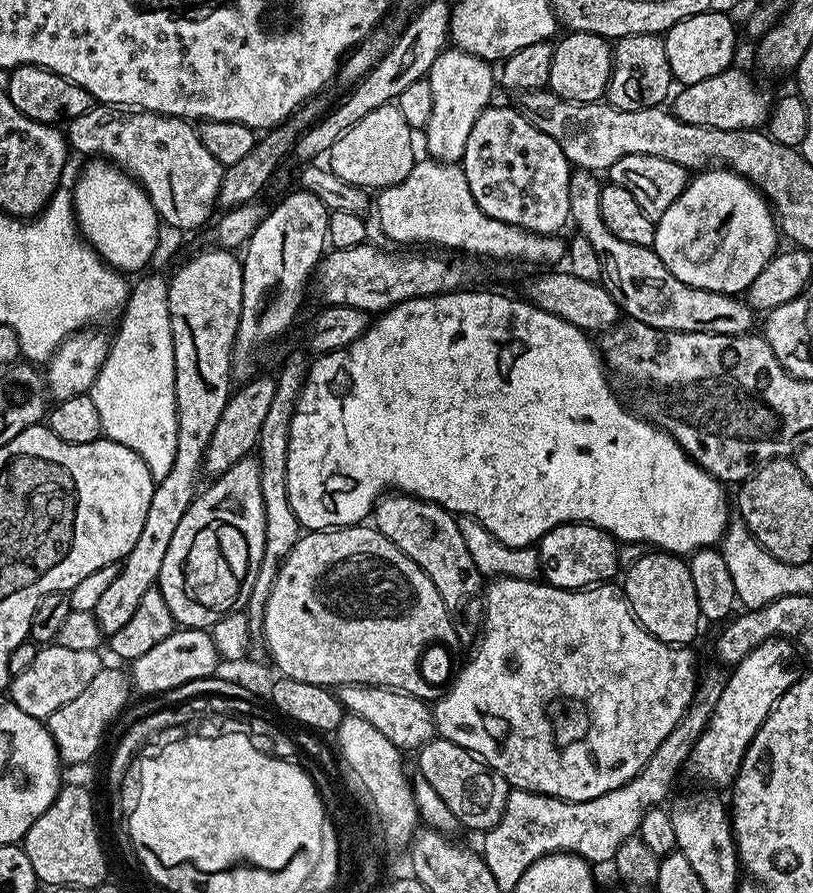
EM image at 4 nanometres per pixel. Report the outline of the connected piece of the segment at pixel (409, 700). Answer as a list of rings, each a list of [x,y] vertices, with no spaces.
[[[342,684],[338,688],[338,699],[345,713],[350,716],[361,716],[370,722],[394,746],[401,750],[418,750],[433,739],[436,722],[432,719],[432,708],[425,701],[419,700],[405,692],[393,688],[379,688],[369,684]]]

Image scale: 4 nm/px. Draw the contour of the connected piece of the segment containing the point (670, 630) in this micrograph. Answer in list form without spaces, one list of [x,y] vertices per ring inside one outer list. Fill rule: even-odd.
[[[648,550],[626,568],[623,576],[622,595],[632,609],[632,615],[651,636],[677,646],[693,643],[691,640],[696,636],[696,627],[702,624],[702,617],[687,559],[671,552]]]

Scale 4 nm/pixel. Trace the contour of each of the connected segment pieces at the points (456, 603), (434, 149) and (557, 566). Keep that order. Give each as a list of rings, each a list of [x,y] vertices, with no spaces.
[[[385,494],[376,502],[374,527],[386,538],[390,538],[390,542],[394,542],[394,546],[398,546],[398,550],[402,550],[402,554],[406,554],[411,560],[418,562],[418,566],[424,571],[426,578],[430,578],[430,582],[434,582],[434,590],[438,590],[446,610],[453,617],[472,616],[475,612],[477,615],[481,611],[486,577],[478,570],[478,566],[474,566],[474,558],[470,558],[470,550],[466,550],[462,530],[458,530],[458,519],[453,513],[447,512],[442,506],[431,504],[429,500],[420,500],[416,496]]]
[[[452,46],[440,53],[440,57],[430,66],[426,79],[430,82],[430,90],[434,98],[434,106],[430,110],[430,122],[422,130],[424,144],[428,147],[427,155],[431,159],[446,164],[463,161],[466,150],[466,138],[470,138],[470,130],[474,130],[474,122],[478,122],[478,114],[489,107],[494,88],[494,68],[487,60],[479,60],[474,54],[461,52]]]
[[[586,523],[559,524],[551,528],[537,543],[537,556],[540,559],[540,569],[543,579],[560,589],[574,589],[595,587],[599,583],[609,583],[619,573],[620,567],[617,557],[617,543],[608,532]]]

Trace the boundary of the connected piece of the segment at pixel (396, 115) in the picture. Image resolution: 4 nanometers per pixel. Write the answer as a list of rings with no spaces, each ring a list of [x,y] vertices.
[[[395,103],[382,105],[376,110],[371,110],[370,114],[366,114],[364,118],[359,119],[354,123],[354,126],[350,126],[342,134],[342,138],[338,138],[338,142],[334,142],[334,146],[326,153],[327,167],[338,178],[342,178],[344,182],[352,183],[358,188],[367,190],[389,188],[402,182],[418,161],[418,154],[412,149],[412,136],[414,136],[414,130],[406,122],[406,118],[402,118],[402,110],[398,110]]]

